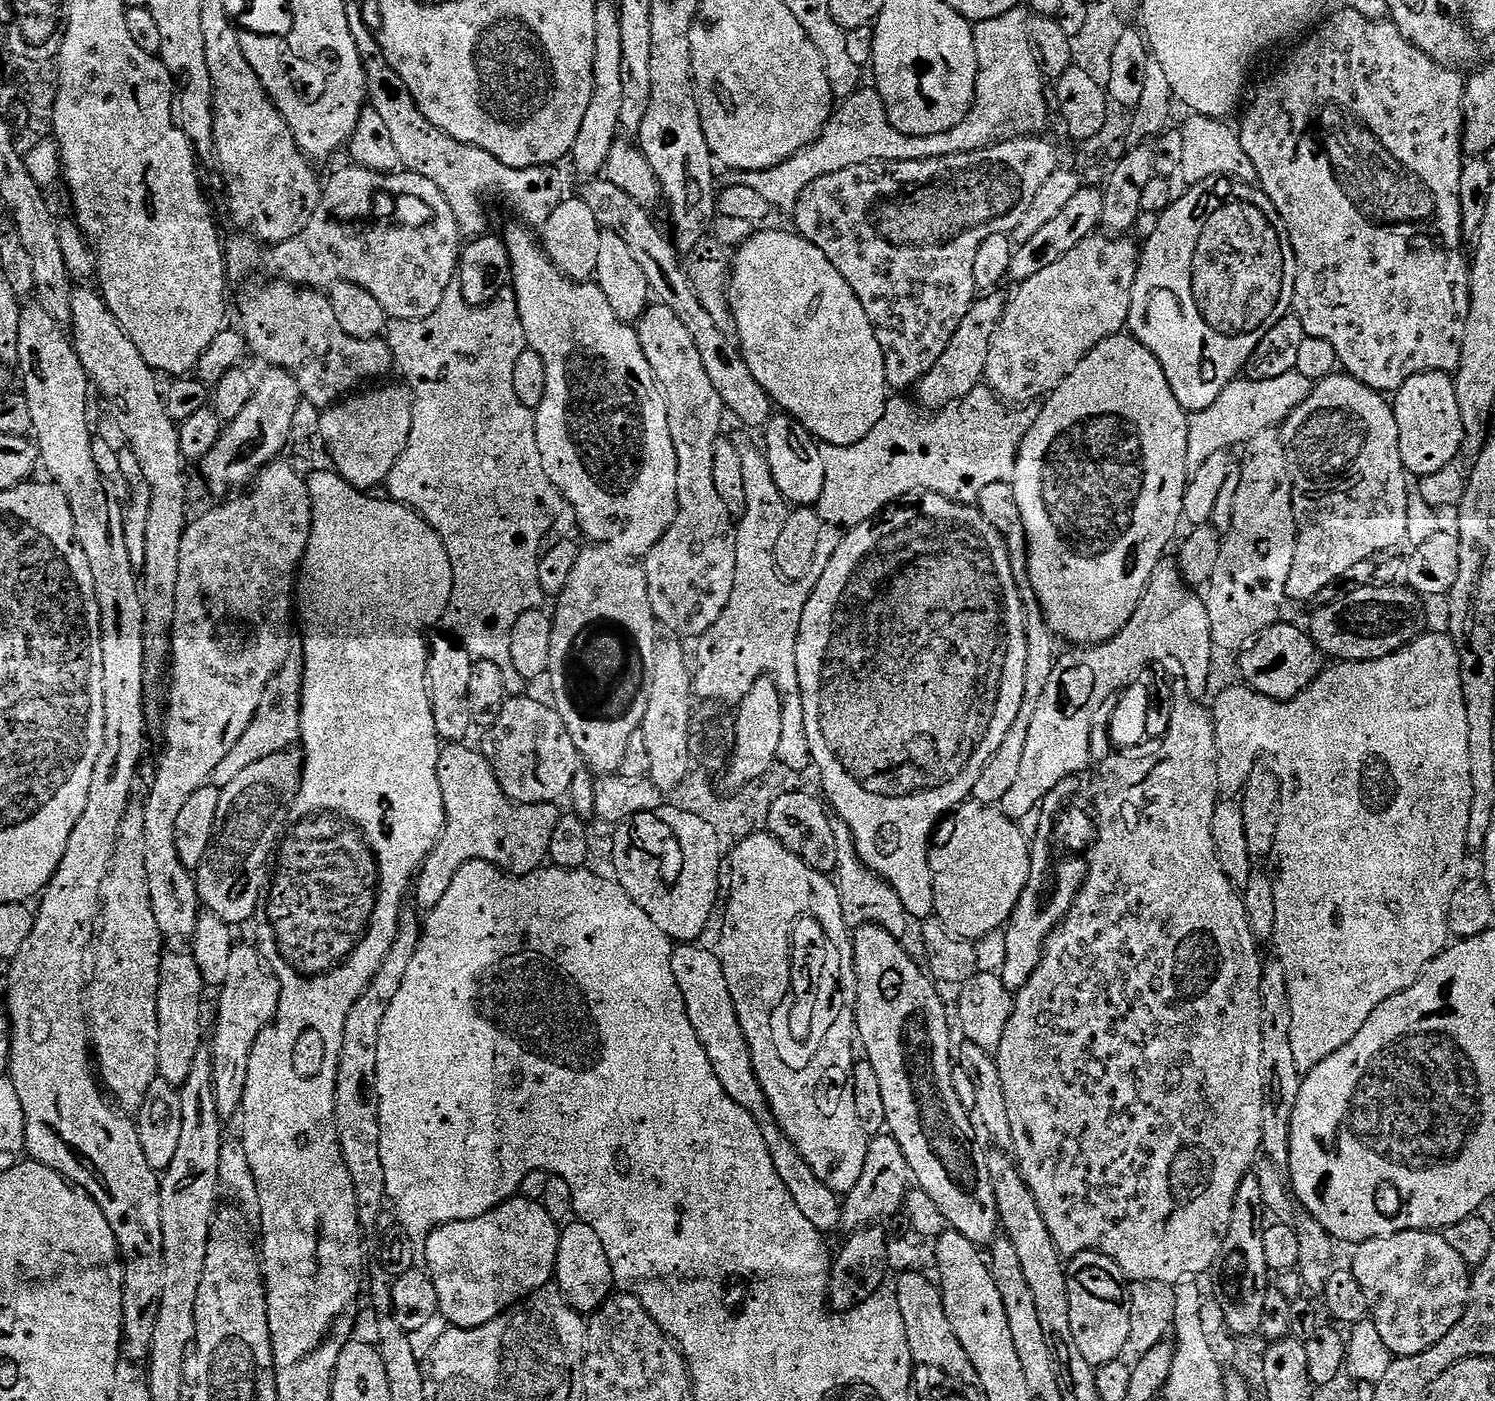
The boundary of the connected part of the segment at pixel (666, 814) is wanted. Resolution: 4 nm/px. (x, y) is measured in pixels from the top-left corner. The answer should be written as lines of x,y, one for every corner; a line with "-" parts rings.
669,806
650,810
646,814
648,820
643,824
643,819
632,818
625,823
622,823
615,829
616,832
616,845
612,848
612,856
616,859
616,873
614,873
615,879
618,881
621,888
656,921
656,924
661,928
668,936
668,939
673,942
696,942
699,941
699,936
703,934
708,928
708,923
712,920
711,908
716,904
716,891
720,888
720,857
722,857
722,851
718,842
718,835
714,833
711,822
708,821
698,811
684,812
682,810
674,809

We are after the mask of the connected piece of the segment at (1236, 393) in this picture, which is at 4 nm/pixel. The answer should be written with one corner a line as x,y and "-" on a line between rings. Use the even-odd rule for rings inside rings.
1292,371
1278,378
1266,378
1265,381
1250,381
1245,378
1231,380
1214,398
1213,404
1206,410
1194,412
1188,418
1188,466
1195,470
1201,468
1208,458
1219,452
1239,449
1247,444
1254,434
1262,434
1267,428
1283,425
1290,413
1311,394
1314,381

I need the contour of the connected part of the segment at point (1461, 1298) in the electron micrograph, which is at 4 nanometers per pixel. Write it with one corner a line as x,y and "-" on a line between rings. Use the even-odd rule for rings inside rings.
1436,1230
1395,1232
1363,1241
1355,1249
1350,1266
1360,1271
1365,1288
1370,1290
1373,1297
1377,1296
1374,1315
1376,1329
1382,1334
1389,1350
1398,1358
1422,1354
1422,1350
1434,1346
1434,1342
1442,1342
1442,1338
1446,1338
1446,1334
1450,1334
1452,1327
1464,1317
1474,1288
1468,1261
1458,1254
1447,1235

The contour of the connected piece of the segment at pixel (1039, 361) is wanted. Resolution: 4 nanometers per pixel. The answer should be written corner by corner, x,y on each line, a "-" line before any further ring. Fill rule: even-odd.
1107,235
1087,236
1070,254
1058,258
1054,266
1034,274
1026,283
1015,289
1012,300
1007,301
1004,316
996,327
996,333
986,358
987,387
991,388
1001,401
1036,400
1047,397
1073,372
1089,352
1103,340
1121,335
1125,331
1130,314
1132,287
1136,281
1138,248
1128,238
1109,238

